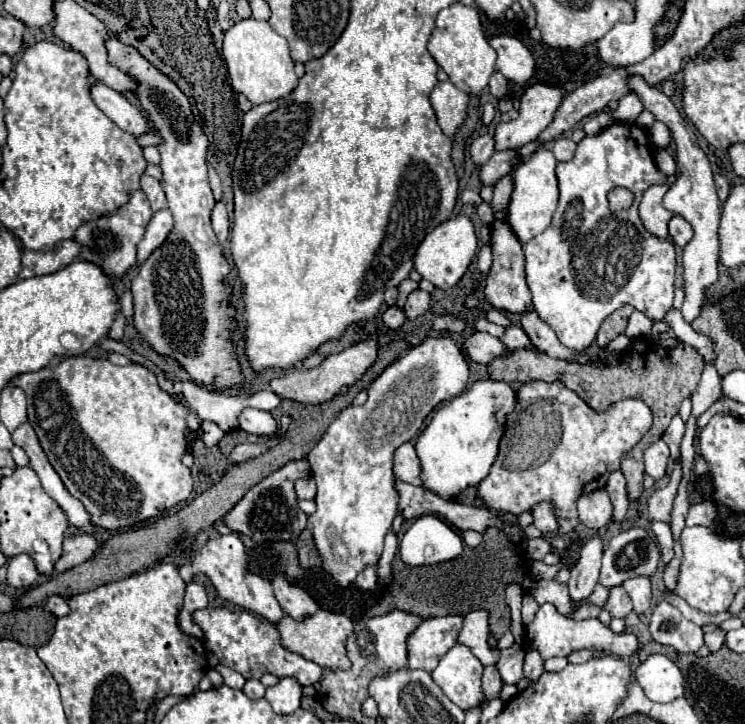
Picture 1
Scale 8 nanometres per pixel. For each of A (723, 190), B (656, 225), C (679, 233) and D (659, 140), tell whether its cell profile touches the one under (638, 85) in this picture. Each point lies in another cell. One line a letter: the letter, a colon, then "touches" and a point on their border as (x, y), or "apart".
A: touches (715, 190)
B: touches (664, 205)
C: touches (690, 226)
D: touches (666, 126)

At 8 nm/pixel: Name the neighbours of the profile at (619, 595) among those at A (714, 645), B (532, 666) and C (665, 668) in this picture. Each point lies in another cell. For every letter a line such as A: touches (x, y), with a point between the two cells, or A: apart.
A: apart
B: apart
C: apart

